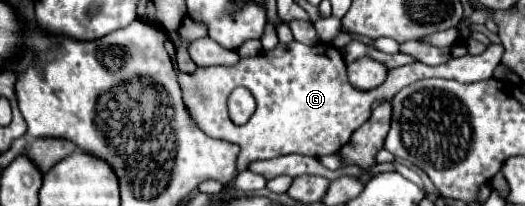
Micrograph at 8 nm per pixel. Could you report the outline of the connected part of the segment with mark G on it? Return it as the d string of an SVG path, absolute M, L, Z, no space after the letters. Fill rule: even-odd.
M294 40L290 44L278 44L274 50L266 50L258 56L240 58L240 62L234 66L206 66L196 68L192 74L178 72L178 84L182 88L184 106L188 108L188 114L196 126L212 138L228 140L240 146L236 172L242 172L254 160L266 160L284 154L302 154L312 158L336 154L350 140L352 132L370 118L372 102L376 98L390 100L400 88L422 78L446 78L462 84L488 80L494 76L502 54L502 44L490 44L478 56L466 54L440 66L412 62L390 70L382 86L370 92L362 92L350 86L346 78L346 62L332 44L304 46ZM236 86L252 90L258 104L254 116L244 126L236 126L228 118L226 100Z

